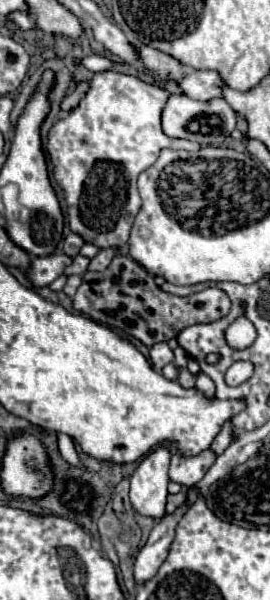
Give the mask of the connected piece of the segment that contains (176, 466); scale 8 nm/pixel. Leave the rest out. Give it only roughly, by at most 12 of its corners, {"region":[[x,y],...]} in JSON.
{"region":[[213,450],[183,458],[173,454],[169,478],[193,486],[215,462]]}

